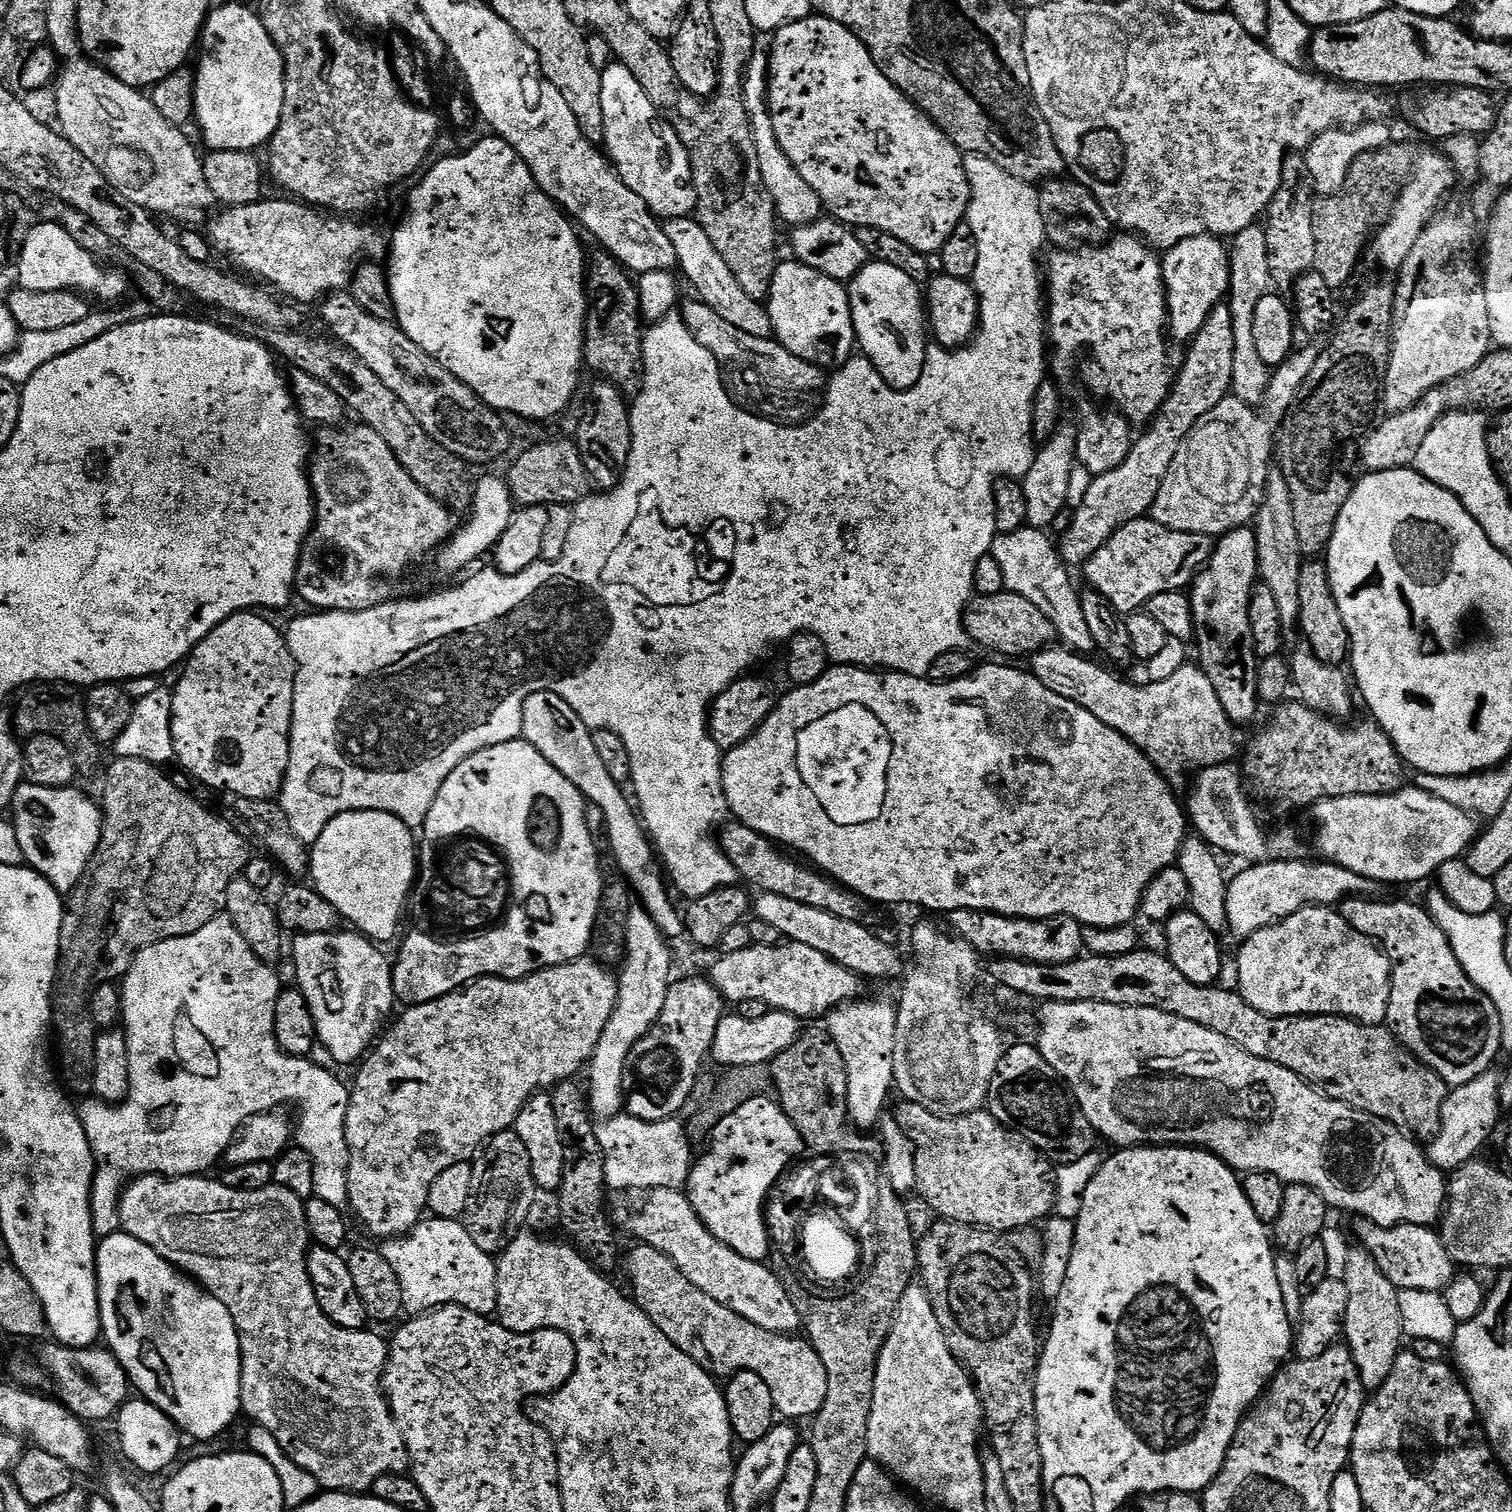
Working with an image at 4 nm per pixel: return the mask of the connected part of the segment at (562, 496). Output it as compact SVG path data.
M544 440L533 448L528 448L506 473L508 489L512 491L512 499L517 505L530 506L567 504L575 506L590 492L588 471L582 462L582 454L575 443L568 440Z

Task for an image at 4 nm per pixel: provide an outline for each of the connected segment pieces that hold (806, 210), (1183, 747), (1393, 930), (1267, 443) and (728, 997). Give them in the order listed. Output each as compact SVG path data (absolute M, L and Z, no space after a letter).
M757 50L752 53L748 69L744 75L744 101L752 127L754 150L758 150L758 170L762 170L762 182L770 194L776 207L777 217L788 226L813 224L821 219L822 205L818 194L814 194L814 186L794 170L794 162L786 158L782 146L778 146L778 138L774 134L774 122L768 113L768 58L769 53Z
M1049 646L1031 653L1032 676L1038 678L1038 682L1042 682L1046 690L1054 690L1054 694L1073 700L1082 710L1090 710L1090 714L1094 714L1098 722L1106 722L1106 726L1118 730L1118 734L1126 737L1135 748L1145 752L1148 761L1165 777L1180 776L1191 768L1213 768L1215 764L1226 764L1233 759L1232 755L1236 752L1236 736L1232 733L1234 725L1228 719L1226 710L1222 710L1222 702L1218 702L1218 694L1214 685L1210 683L1210 678L1206 678L1203 668L1195 663L1186 662L1178 670L1174 670L1170 678L1144 682L1139 688L1136 684L1127 684L1126 681L1119 680L1114 673L1107 672L1102 665L1095 664L1087 655L1064 646L1056 647Z
M1352 896L1338 905L1338 911L1358 934L1376 941L1392 963L1387 1027L1452 1088L1478 1078L1502 1052L1502 1026L1494 1002L1470 982L1427 907L1408 900L1376 899Z
M1304 348L1293 351L1287 361L1271 373L1268 388L1264 391L1262 405L1264 409L1256 413L1251 403L1241 400L1239 396L1230 394L1214 410L1202 414L1198 422L1186 434L1182 446L1178 446L1178 454L1174 454L1174 462L1170 462L1170 471L1162 482L1162 490L1158 490L1158 498L1154 498L1151 519L1158 521L1170 530L1178 530L1186 534L1206 534L1213 538L1225 536L1235 528L1251 525L1256 519L1256 512L1264 501L1264 486L1268 481L1270 465L1274 458L1274 445L1278 435L1278 425L1290 410L1302 382L1306 382L1306 374L1314 370L1314 362L1320 357L1321 349Z
M781 942L774 946L753 944L751 948L738 950L738 954L720 956L717 961L710 979L725 1001L732 1006L759 998L768 1004L769 1009L777 1012L788 1012L801 1018L824 1018L833 1008L849 1003L861 993L861 977L846 970L846 966L838 966L838 962L826 958L826 954L818 954L818 950L810 946L791 942Z

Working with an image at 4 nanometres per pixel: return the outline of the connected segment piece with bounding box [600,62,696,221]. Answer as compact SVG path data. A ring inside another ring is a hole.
M612 62L601 71L602 118L606 155L612 161L616 175L661 221L692 216L696 211L696 187L692 181L692 163L686 146L678 134L646 98L638 78L619 62ZM612 64L612 65L611 65Z

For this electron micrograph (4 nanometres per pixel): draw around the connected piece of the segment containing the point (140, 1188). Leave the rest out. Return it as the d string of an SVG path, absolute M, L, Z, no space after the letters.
M207 1175L199 1176L138 1176L135 1177L120 1193L120 1228L126 1234L138 1238L138 1242L146 1242L159 1256L166 1258L181 1272L192 1277L201 1288L205 1288L226 1310L230 1310L230 1318L234 1318L234 1326L240 1339L240 1406L243 1415L249 1416L253 1425L260 1425L274 1434L279 1446L298 1466L312 1474L320 1483L324 1492L351 1492L353 1494L367 1493L378 1478L388 1472L404 1474L409 1471L408 1451L392 1417L388 1405L388 1397L384 1394L384 1367L388 1361L389 1341L375 1336L369 1330L346 1330L330 1318L324 1316L322 1306L318 1306L318 1298L314 1294L314 1286L308 1273L308 1249L310 1237L306 1226L304 1200L285 1188L279 1188L275 1182L268 1184L262 1190L230 1190L223 1179L207 1180Z

